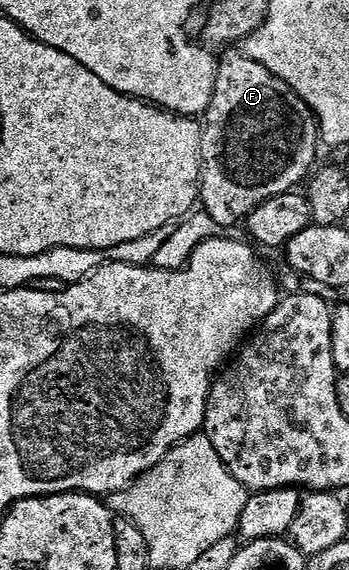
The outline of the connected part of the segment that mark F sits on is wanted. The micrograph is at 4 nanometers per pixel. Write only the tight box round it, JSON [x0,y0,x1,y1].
[200,50,320,229]

